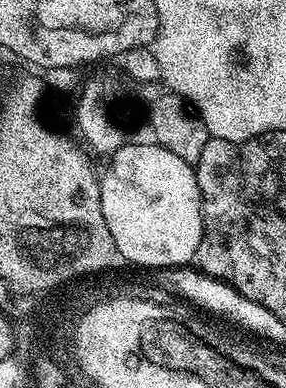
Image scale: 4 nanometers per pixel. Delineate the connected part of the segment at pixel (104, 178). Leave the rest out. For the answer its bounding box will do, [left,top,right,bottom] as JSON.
[99,143,203,271]

